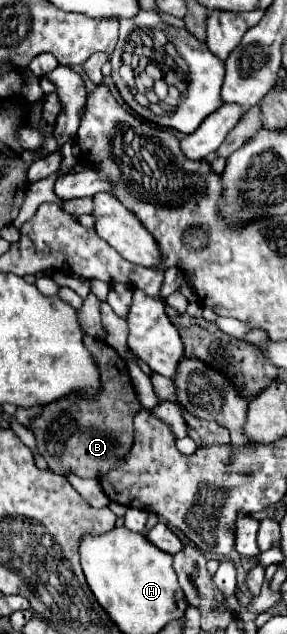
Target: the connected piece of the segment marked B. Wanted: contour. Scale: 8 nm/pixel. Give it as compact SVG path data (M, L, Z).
M85 336L85 346L97 358L97 364L101 370L101 392L97 394L95 400L85 400L79 394L71 394L59 402L47 404L41 412L41 416L37 416L33 420L33 434L37 438L37 450L47 460L51 472L55 472L59 476L75 474L79 478L99 480L111 468L115 468L117 462L125 460L127 452L131 450L131 446L133 446L133 418L141 410L141 404L139 404L135 388L131 384L131 378L127 372L127 362L111 346L107 346L101 340L93 340L93 338Z

